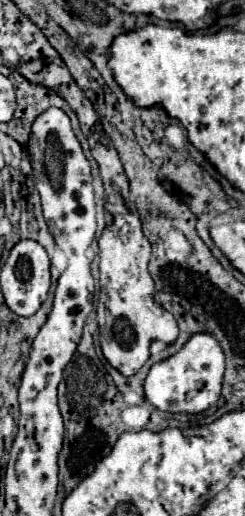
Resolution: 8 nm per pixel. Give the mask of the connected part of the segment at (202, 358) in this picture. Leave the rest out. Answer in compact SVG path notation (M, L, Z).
M194 334L184 348L172 358L158 362L150 368L144 382L146 400L162 412L188 412L200 414L220 398L224 374L224 352L210 334Z

